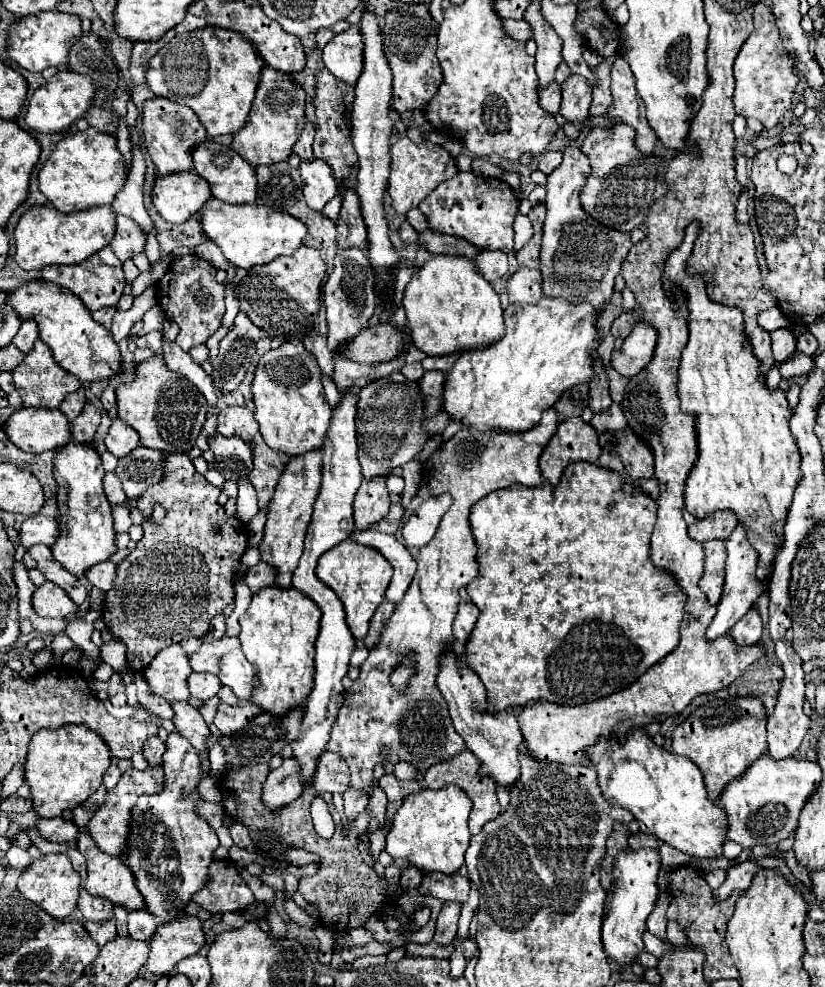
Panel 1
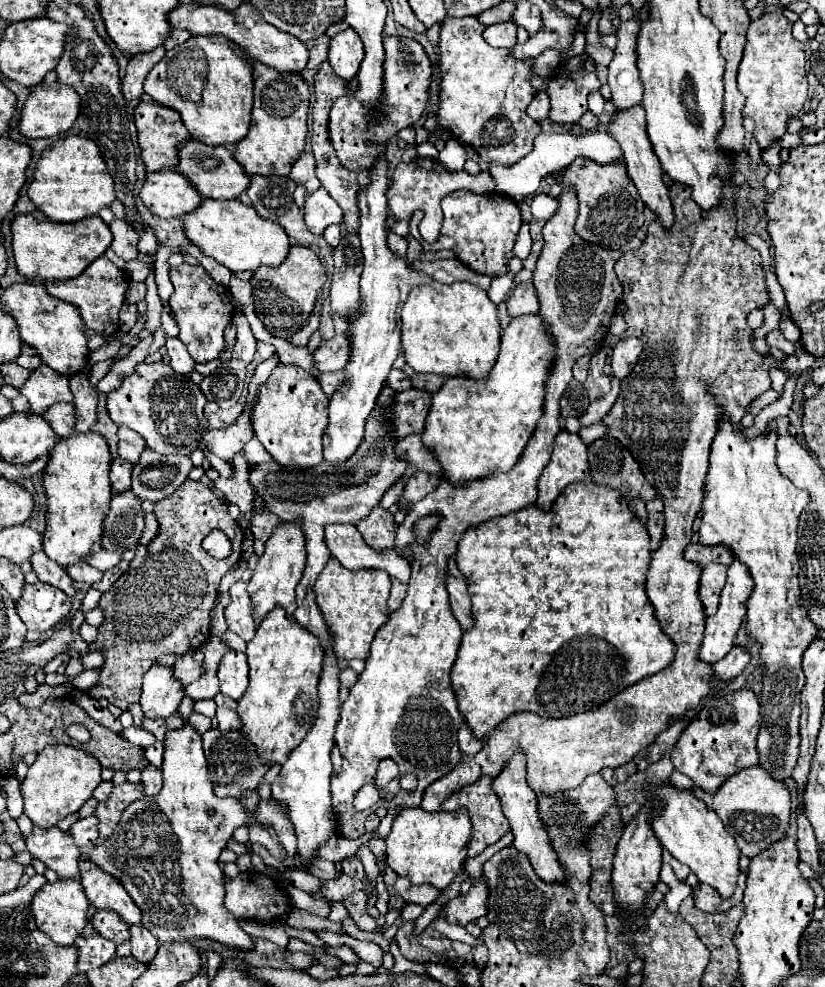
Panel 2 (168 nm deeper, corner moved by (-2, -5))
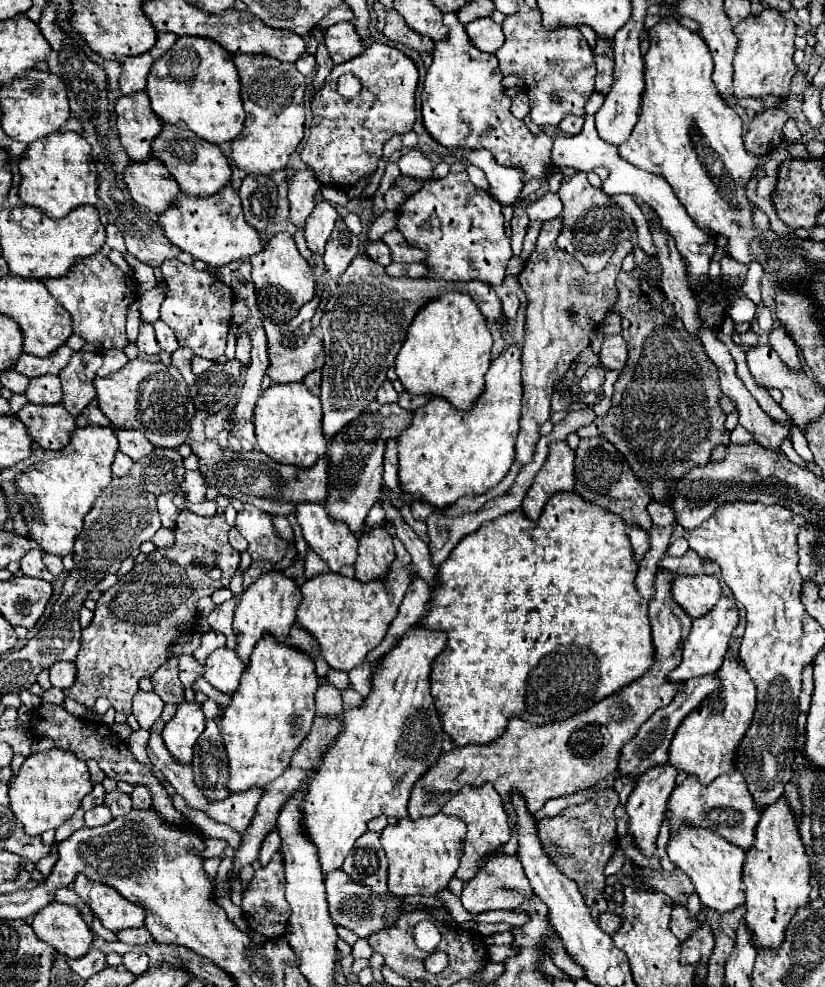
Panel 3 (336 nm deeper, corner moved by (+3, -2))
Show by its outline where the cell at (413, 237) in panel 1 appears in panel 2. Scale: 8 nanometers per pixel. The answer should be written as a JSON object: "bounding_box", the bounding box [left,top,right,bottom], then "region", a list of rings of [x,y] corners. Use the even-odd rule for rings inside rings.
{"bounding_box":[388,232,408,258],"region":[[[388,232],[388,248],[398,256],[398,258],[406,258],[406,246],[408,246],[408,242],[404,240],[404,238],[400,238],[400,236],[396,236],[394,232]]]}

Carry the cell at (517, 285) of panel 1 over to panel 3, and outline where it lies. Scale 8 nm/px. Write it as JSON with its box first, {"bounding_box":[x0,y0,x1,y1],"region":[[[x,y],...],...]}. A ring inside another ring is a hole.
{"bounding_box":[501,293,519,319],"region":[[[509,293],[501,299],[501,303],[503,303],[503,315],[507,319],[515,319],[515,315],[519,311],[519,297],[515,293]]]}

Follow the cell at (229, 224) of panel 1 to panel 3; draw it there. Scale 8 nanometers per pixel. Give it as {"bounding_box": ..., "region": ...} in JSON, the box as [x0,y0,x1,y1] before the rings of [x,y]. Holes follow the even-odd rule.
{"bounding_box":[159,187,265,267],"region":[[[225,187],[211,197],[187,197],[179,195],[179,199],[159,217],[167,239],[177,245],[181,251],[191,253],[195,259],[205,261],[211,267],[221,267],[239,259],[249,259],[255,253],[261,253],[265,239],[257,229],[247,225],[239,195]]]}

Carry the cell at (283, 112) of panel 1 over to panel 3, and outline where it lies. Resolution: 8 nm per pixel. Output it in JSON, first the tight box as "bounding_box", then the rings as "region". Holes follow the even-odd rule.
{"bounding_box":[231,55,305,175],"region":[[[235,55],[233,61],[241,79],[241,99],[247,119],[241,135],[231,141],[231,159],[245,173],[271,175],[287,167],[289,155],[303,139],[305,77],[295,69],[295,65],[267,55]]]}

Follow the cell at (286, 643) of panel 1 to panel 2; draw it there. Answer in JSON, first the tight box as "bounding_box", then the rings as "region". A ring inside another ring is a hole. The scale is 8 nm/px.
{"bounding_box":[236,608,324,766],"region":[[[276,608],[260,624],[254,640],[248,642],[246,656],[248,656],[248,664],[250,664],[250,684],[236,706],[236,712],[242,720],[240,734],[254,744],[256,754],[262,758],[264,764],[282,766],[288,760],[288,754],[304,740],[304,736],[310,732],[310,728],[316,722],[318,682],[320,682],[320,674],[322,674],[324,654],[322,654],[322,648],[320,648],[320,642],[316,640],[316,636],[312,636],[310,632],[304,632],[304,628],[300,628],[300,624],[286,618],[284,610]]]}

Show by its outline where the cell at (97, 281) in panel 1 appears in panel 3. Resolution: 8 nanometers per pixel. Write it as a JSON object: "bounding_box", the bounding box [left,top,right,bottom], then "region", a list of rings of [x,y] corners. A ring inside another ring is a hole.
{"bounding_box":[45,253,137,351],"region":[[[95,253],[83,259],[65,277],[45,281],[49,293],[71,313],[73,333],[93,343],[97,351],[123,349],[127,345],[125,335],[125,313],[127,307],[137,299],[135,281],[113,265],[105,255]]]}

